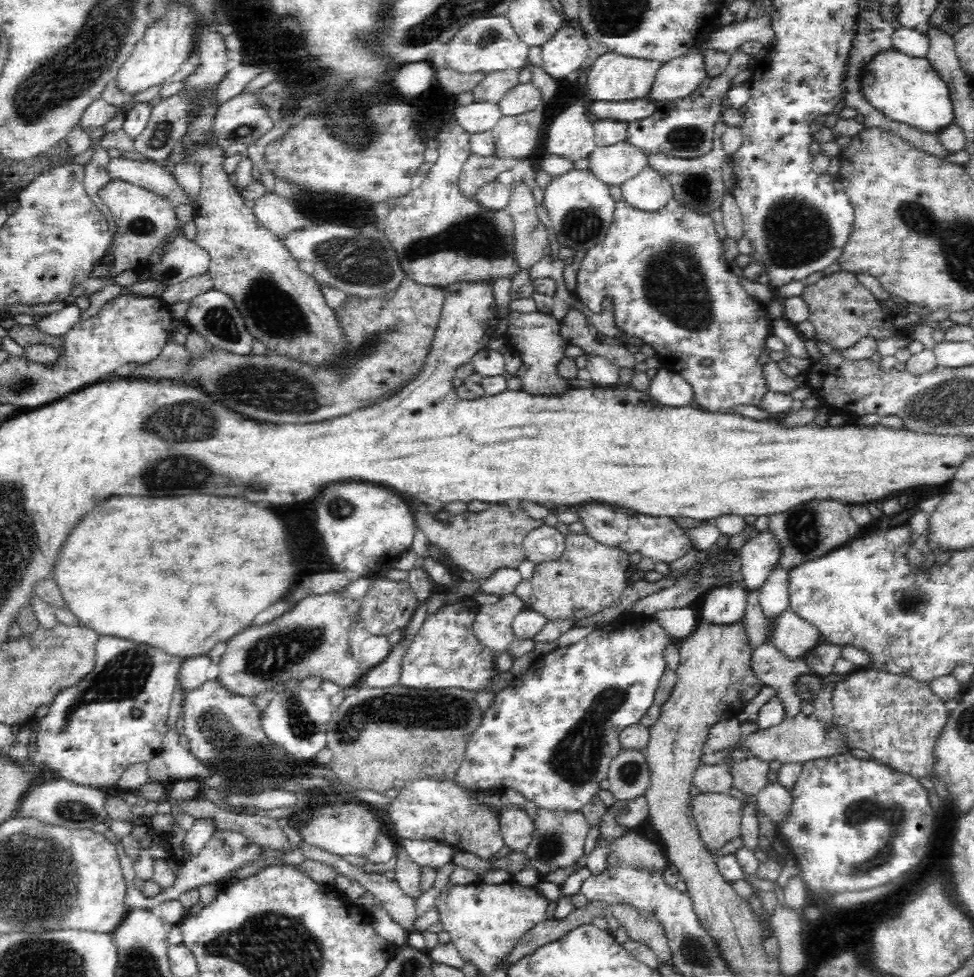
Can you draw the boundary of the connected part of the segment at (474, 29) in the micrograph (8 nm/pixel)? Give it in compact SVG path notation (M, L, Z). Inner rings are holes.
M488 16L488 18L476 18L474 22L464 24L460 32L448 42L444 60L450 67L466 73L472 71L493 73L510 69L520 70L529 62L528 49L529 46L520 40L507 16Z

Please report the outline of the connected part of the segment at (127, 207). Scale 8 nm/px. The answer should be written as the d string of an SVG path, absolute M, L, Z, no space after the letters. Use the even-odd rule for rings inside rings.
M111 181L98 192L100 200L110 210L114 224L116 224L116 234L111 236L107 249L103 256L110 256L112 262L106 266L102 259L93 262L89 268L88 277L96 280L110 280L116 278L126 270L142 271L149 267L148 258L151 256L154 248L162 242L165 236L176 230L178 226L175 208L170 201L160 199L149 190L128 185L128 182Z

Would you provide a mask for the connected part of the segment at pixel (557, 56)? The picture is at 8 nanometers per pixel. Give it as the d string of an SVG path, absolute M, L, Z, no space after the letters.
M560 27L544 44L541 44L542 68L557 80L566 79L570 72L580 70L588 58L590 40L576 37L574 28Z

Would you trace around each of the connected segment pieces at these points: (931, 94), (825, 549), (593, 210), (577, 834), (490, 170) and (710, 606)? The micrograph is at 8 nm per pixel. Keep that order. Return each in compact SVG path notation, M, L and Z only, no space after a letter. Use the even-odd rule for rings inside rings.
M897 50L874 56L874 60L864 70L862 92L876 110L902 123L905 128L915 128L922 135L938 137L946 126L955 122L948 85L927 58L908 56Z
M812 500L804 502L800 506L793 506L784 512L769 516L769 529L776 533L782 545L780 556L781 567L786 572L792 572L794 568L816 560L820 556L826 556L829 552L843 547L846 543L854 540L860 526L850 518L846 504L840 500Z
M573 169L564 175L552 177L550 184L543 191L543 203L546 206L550 221L552 221L557 242L561 246L572 248L574 253L586 252L604 240L613 220L616 202L609 193L609 187L600 182L594 174L588 170Z
M538 807L533 821L532 836L524 850L527 866L534 868L541 880L544 876L556 872L558 868L572 868L584 856L584 840L588 831L588 822L580 809L566 811Z
M471 154L460 170L457 192L464 201L474 201L476 192L482 186L491 184L500 173L510 170L516 164L516 160L488 160Z
M726 586L708 592L702 598L702 617L715 626L731 626L742 623L747 607L747 594L742 586Z

